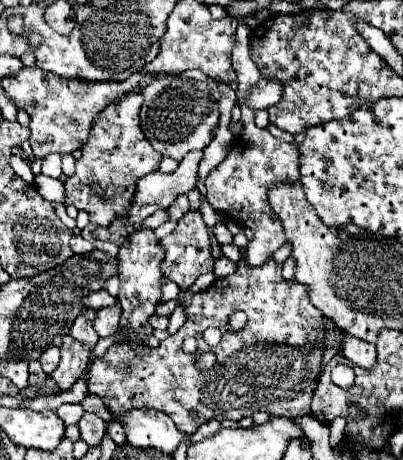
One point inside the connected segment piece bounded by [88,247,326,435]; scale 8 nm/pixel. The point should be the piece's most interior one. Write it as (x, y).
(272, 364)

